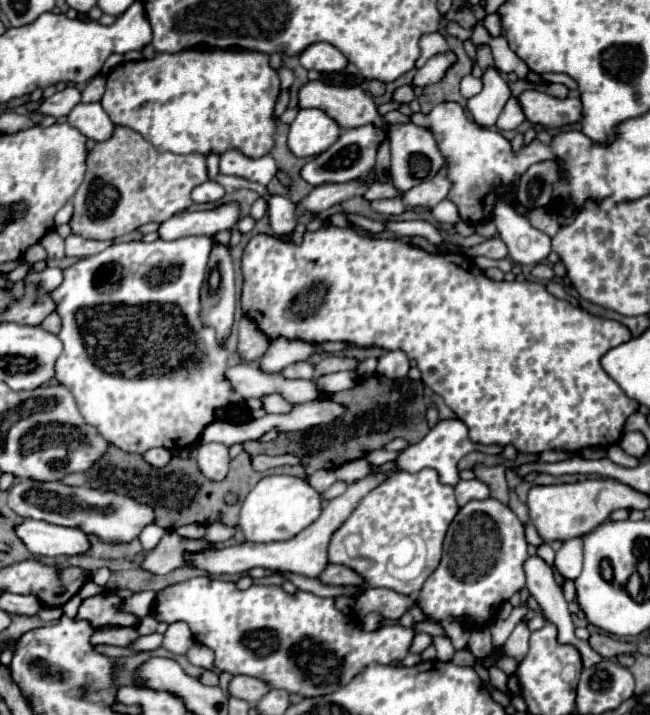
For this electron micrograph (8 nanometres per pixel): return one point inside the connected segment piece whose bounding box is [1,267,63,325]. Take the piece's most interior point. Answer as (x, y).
(35, 305)

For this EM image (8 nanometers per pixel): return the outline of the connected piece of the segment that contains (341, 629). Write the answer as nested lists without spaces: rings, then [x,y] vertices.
[[[207,575],[193,577],[181,583],[167,585],[155,593],[153,613],[155,621],[167,625],[175,621],[185,621],[197,643],[207,645],[215,653],[215,667],[231,675],[249,675],[265,681],[269,687],[285,689],[287,693],[297,693],[301,697],[319,697],[333,693],[347,685],[355,675],[359,675],[371,663],[391,665],[401,661],[409,653],[415,631],[401,625],[385,625],[377,631],[365,633],[357,617],[347,615],[337,609],[333,597],[319,597],[309,591],[297,591],[293,595],[285,593],[281,587],[269,585],[251,585],[245,591],[239,591],[235,583],[211,579]]]

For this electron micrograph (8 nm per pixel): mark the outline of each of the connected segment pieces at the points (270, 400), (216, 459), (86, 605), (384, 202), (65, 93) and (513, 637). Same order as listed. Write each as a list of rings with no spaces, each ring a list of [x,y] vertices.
[[[263,395],[261,401],[267,413],[287,413],[291,409],[291,403],[287,403],[281,395]]]
[[[209,443],[209,445],[201,445],[197,449],[197,463],[201,467],[201,473],[207,479],[213,481],[221,481],[225,479],[227,471],[229,471],[229,447],[221,445],[221,443]]]
[[[111,595],[111,597],[91,597],[91,599],[85,599],[83,605],[79,607],[77,619],[87,619],[95,627],[101,627],[101,625],[107,625],[107,623],[131,627],[137,621],[137,617],[123,613],[119,609],[119,605],[121,605],[121,597],[115,597],[115,595]]]
[[[399,197],[397,199],[379,199],[379,201],[371,203],[371,209],[375,213],[381,213],[381,215],[401,215],[403,213],[403,201]]]
[[[67,87],[59,93],[55,93],[53,97],[45,99],[39,107],[39,113],[43,115],[53,115],[53,117],[63,117],[67,115],[77,103],[81,101],[81,93],[75,87]]]
[[[519,621],[517,627],[513,629],[513,633],[509,635],[509,639],[505,641],[503,653],[517,659],[517,661],[521,661],[527,653],[527,647],[529,647],[529,635],[531,635],[531,631],[527,629],[527,623]]]

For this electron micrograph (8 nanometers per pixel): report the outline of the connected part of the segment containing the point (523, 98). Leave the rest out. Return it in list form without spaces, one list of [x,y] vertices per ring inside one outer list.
[[[527,89],[519,97],[519,107],[533,125],[543,127],[563,127],[581,121],[581,101],[579,99],[557,99],[537,89]]]

